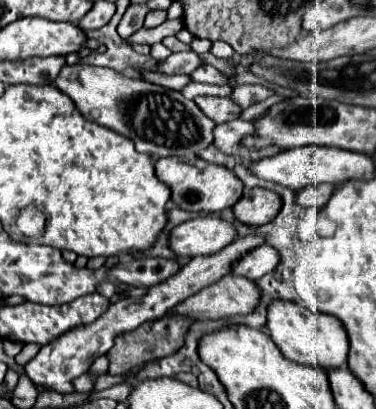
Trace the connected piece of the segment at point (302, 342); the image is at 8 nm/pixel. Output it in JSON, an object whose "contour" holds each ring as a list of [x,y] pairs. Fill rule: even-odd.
{"contour":[[[275,299],[267,307],[267,331],[269,337],[275,341],[275,345],[281,349],[281,353],[297,363],[307,363],[315,367],[339,367],[347,363],[347,335],[343,329],[343,323],[335,319],[333,315],[313,315],[307,307],[287,301],[287,299]]]}

